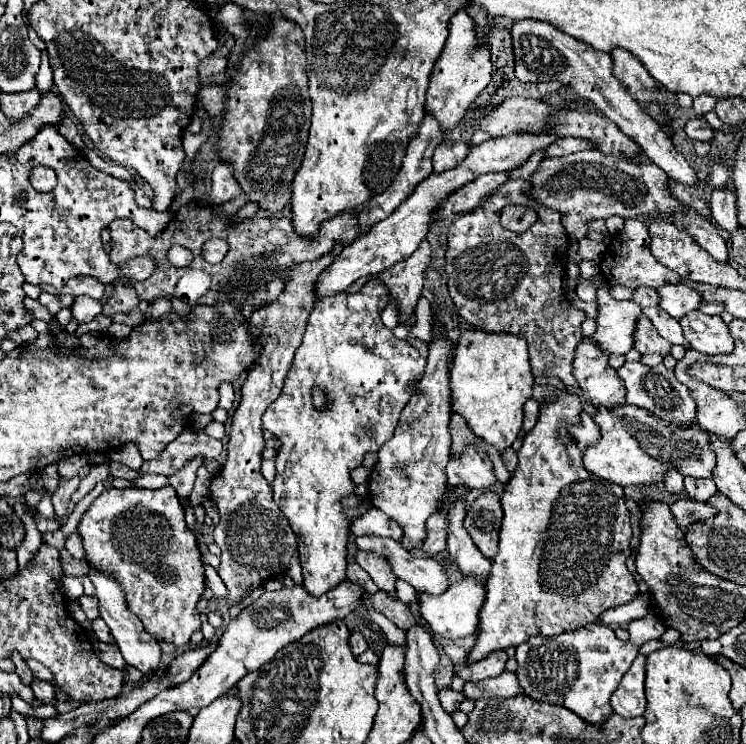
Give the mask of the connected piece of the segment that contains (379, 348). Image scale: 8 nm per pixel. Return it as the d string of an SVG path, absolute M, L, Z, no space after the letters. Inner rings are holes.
M371 278L359 292L337 294L337 298L327 298L321 306L315 306L303 342L295 352L293 366L285 378L283 392L263 414L263 428L283 442L275 458L277 474L271 484L275 492L273 498L299 538L303 584L313 596L321 596L345 580L351 520L345 516L341 500L355 494L357 484L351 480L351 470L363 464L367 452L379 452L379 448L393 436L401 410L413 396L413 388L419 384L425 370L425 358L419 350L407 340L395 338L395 334L383 326L381 312L389 298L387 286L379 278ZM315 386L325 392L327 402L323 410L313 406Z

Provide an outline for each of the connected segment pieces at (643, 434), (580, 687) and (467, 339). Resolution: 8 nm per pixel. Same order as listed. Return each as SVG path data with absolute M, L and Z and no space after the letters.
M621 404L613 408L597 408L593 420L601 430L601 442L585 450L585 468L599 478L619 486L659 484L671 470L693 478L711 478L715 468L715 452L709 432L697 424L679 426L649 414L645 408Z
M593 622L577 632L557 636L531 636L517 652L517 680L525 694L533 700L567 706L585 722L603 722L611 714L609 696L619 686L623 674L631 668L639 654L639 646L623 642L615 632L599 622Z
M463 330L453 352L451 362L451 408L459 412L469 422L469 428L475 430L477 436L485 438L485 442L493 444L503 452L509 448L523 424L523 404L531 398L533 374L527 358L527 342L513 334L495 334L487 330Z

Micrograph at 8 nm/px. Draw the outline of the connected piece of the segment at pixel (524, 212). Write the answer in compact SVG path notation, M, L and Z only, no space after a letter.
M509 204L501 210L501 226L511 232L523 232L529 230L537 222L537 212L527 206L515 206Z

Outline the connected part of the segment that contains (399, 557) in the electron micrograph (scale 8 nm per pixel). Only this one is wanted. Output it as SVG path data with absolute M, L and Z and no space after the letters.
M359 536L355 538L355 544L359 550L383 556L389 562L393 574L409 582L419 592L441 594L449 586L447 574L437 560L425 558L425 556L417 558L411 552L407 552L397 540L387 540L377 536Z

